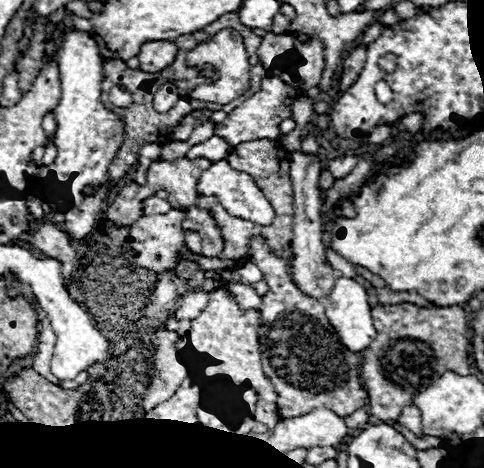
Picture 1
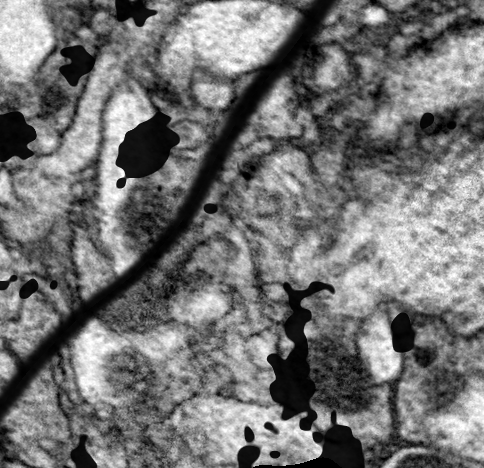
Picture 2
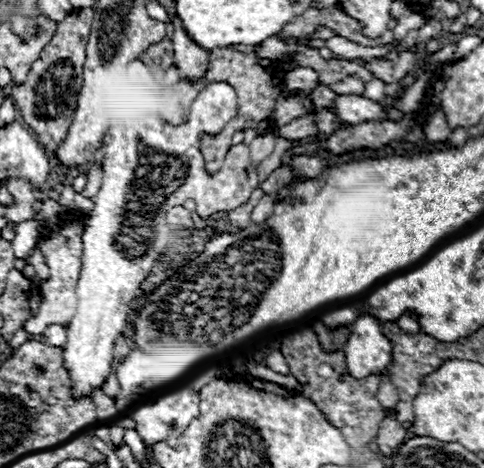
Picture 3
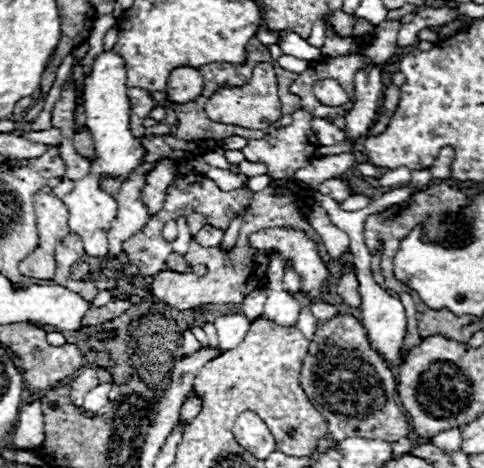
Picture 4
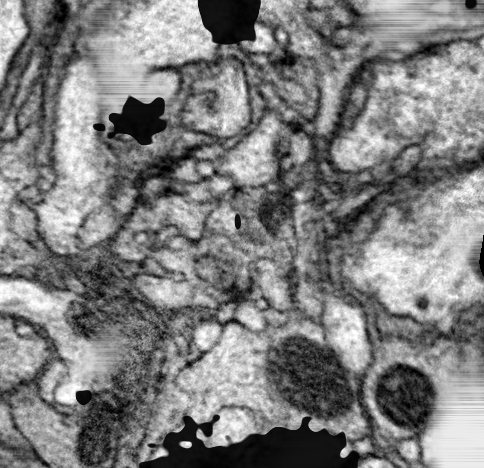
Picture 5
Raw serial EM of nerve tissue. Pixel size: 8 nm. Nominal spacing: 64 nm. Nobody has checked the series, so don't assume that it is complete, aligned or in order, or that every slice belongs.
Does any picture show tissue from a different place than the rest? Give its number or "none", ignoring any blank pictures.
none

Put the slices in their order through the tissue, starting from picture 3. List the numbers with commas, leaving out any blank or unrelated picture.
3, 2, 1, 5, 4

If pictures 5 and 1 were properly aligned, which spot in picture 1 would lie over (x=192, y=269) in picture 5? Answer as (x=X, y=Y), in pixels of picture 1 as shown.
(x=178, y=234)

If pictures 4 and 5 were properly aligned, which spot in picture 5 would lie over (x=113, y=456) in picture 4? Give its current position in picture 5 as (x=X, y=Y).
(x=84, y=454)

